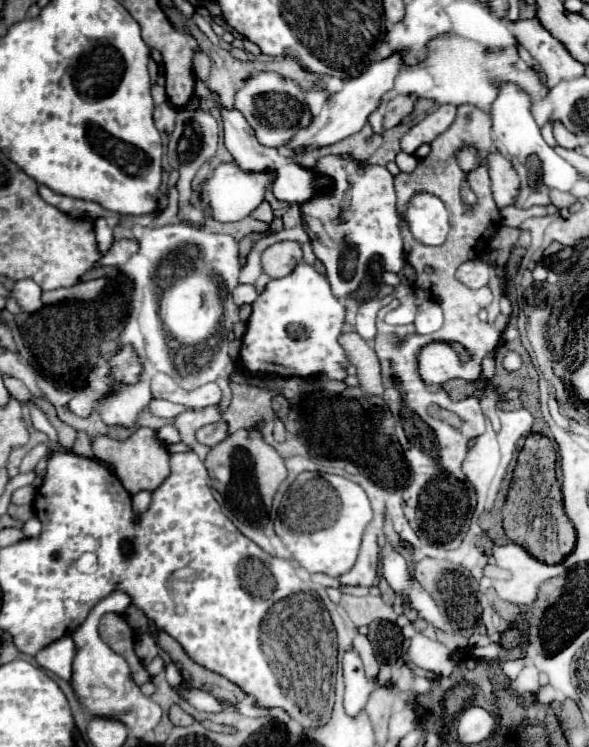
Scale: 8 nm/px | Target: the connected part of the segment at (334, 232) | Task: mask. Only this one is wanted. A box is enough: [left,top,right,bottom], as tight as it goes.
[301,156,403,298]

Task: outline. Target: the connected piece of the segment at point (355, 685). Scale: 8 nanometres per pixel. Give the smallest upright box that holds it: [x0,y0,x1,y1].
[343,648,375,716]

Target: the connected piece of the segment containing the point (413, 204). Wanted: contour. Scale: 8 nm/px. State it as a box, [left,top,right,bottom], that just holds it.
[407,194,449,246]

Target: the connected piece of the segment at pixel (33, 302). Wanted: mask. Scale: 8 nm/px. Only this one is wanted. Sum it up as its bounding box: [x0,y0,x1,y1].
[11,280,41,312]

